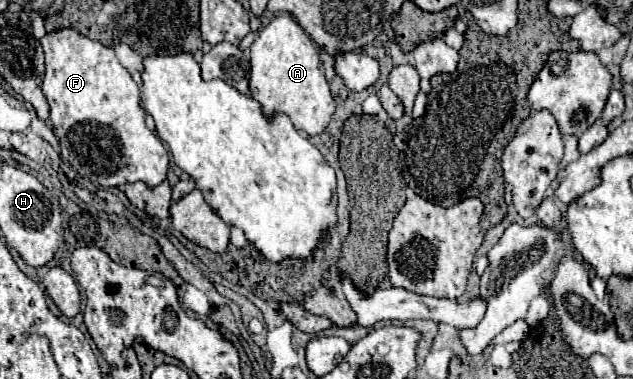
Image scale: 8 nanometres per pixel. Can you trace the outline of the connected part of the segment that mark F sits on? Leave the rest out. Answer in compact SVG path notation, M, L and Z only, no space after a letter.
M73 29L47 33L41 45L47 67L43 93L51 107L61 157L101 187L137 181L155 187L165 181L169 171L167 151L161 139L147 129L145 109L139 105L139 85L117 61L113 49Z

